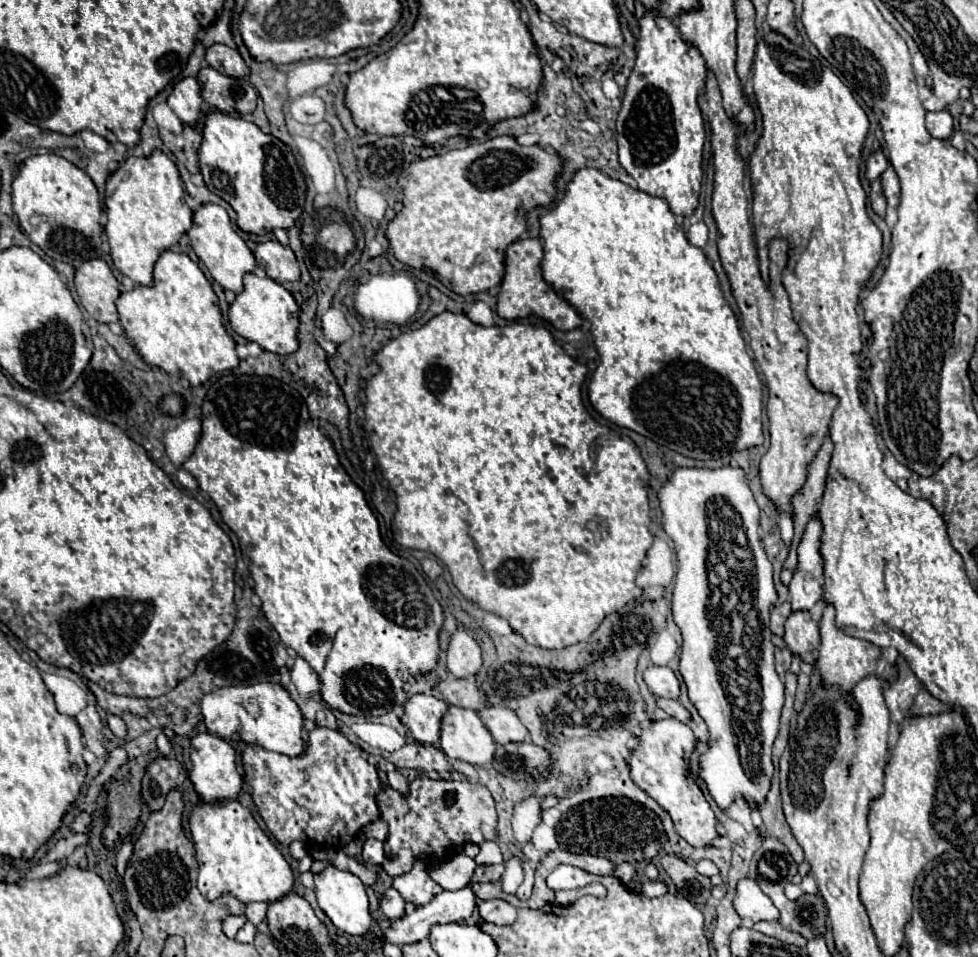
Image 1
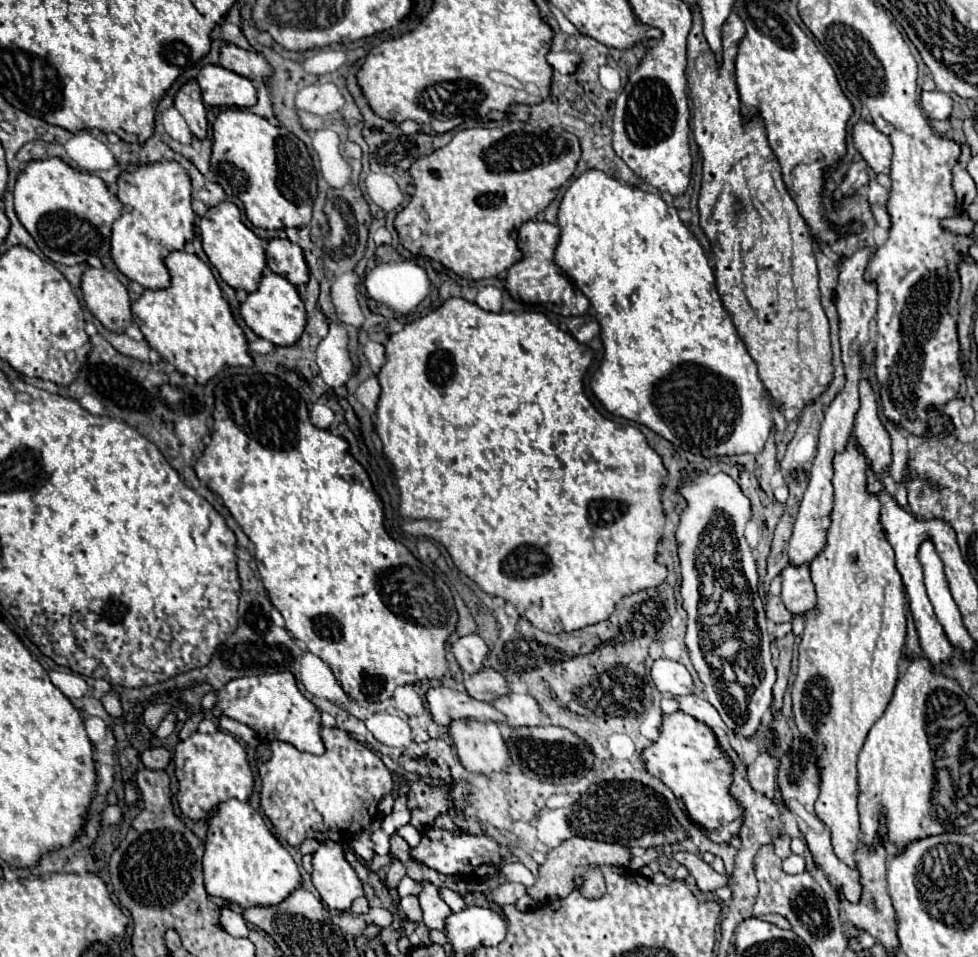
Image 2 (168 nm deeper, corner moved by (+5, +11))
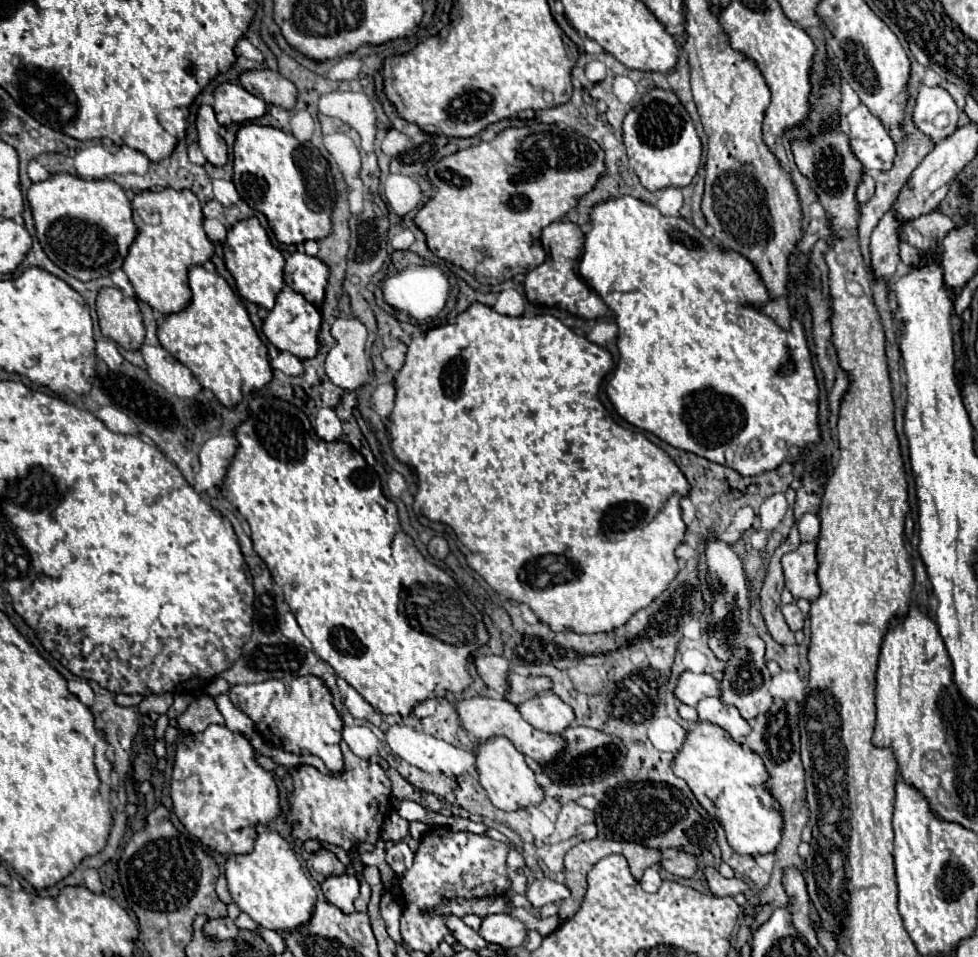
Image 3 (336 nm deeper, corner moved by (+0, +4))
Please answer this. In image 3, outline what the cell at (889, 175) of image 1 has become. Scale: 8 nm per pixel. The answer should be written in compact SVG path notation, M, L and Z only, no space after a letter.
M858 105L846 115L852 137L852 151L864 169L888 171L894 165L896 145L882 123L868 111L866 105Z

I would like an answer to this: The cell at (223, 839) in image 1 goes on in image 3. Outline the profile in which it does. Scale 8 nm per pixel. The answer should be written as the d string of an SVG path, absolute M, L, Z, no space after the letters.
M254 825L254 831L256 839L250 853L226 857L224 875L228 881L228 891L240 911L250 915L250 919L254 919L258 925L274 931L292 931L310 919L316 891L304 875L292 847L276 831L270 831L266 825Z

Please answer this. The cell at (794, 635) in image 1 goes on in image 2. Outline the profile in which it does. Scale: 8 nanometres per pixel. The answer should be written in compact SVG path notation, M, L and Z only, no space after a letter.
M787 564L781 570L781 584L783 584L781 598L785 606L789 608L789 612L799 614L815 606L815 586L809 578L807 564L801 564L801 566Z

